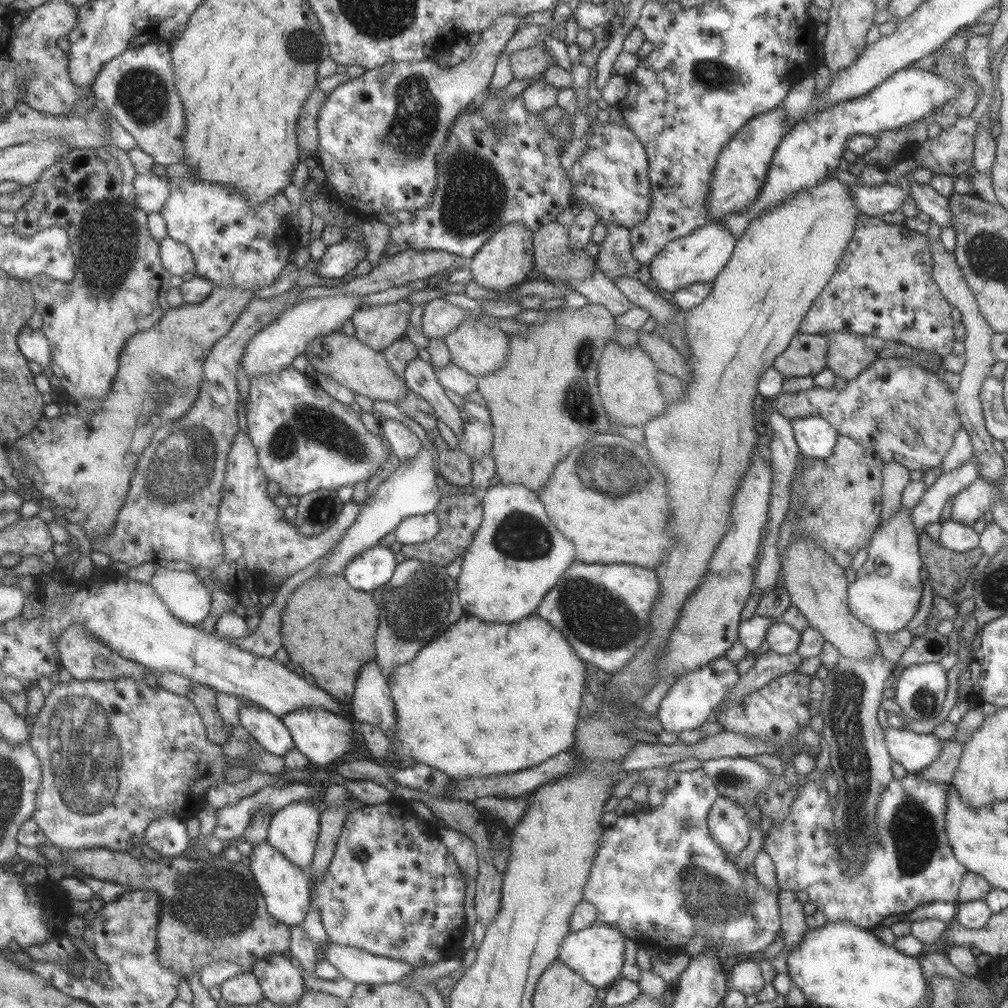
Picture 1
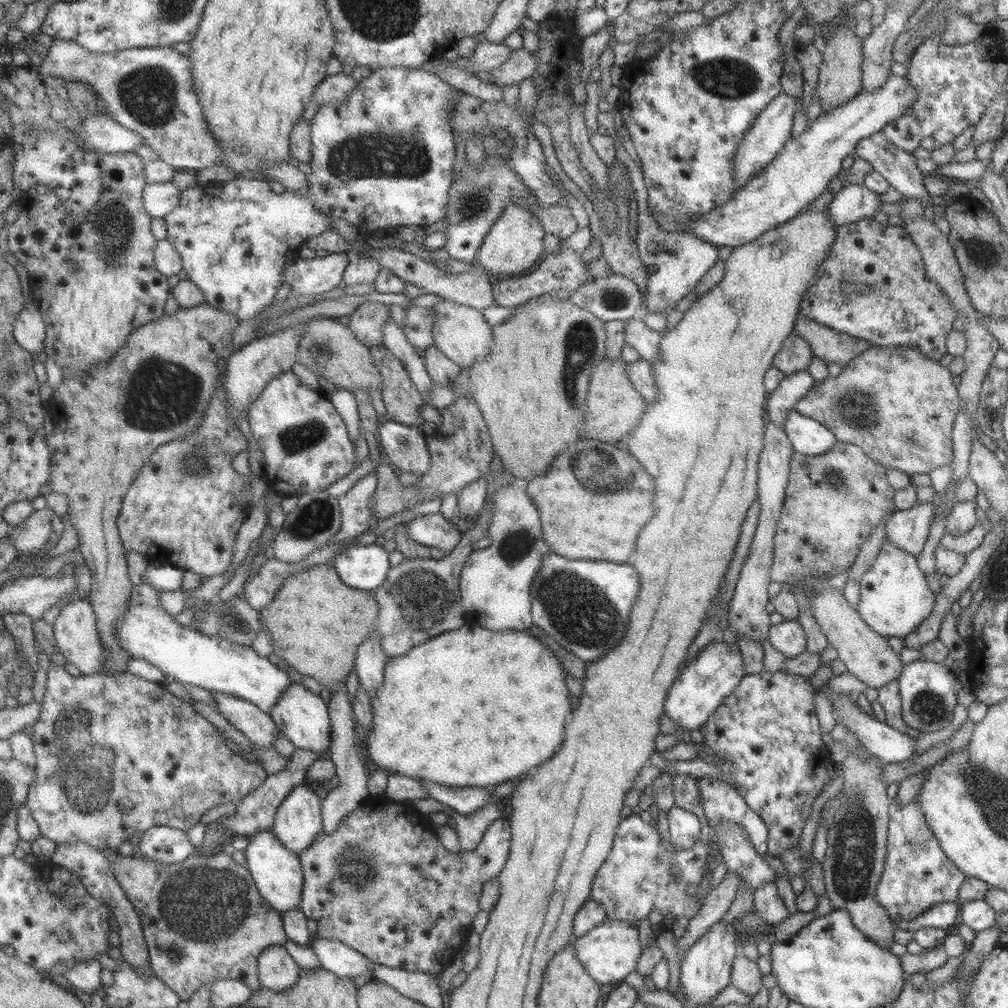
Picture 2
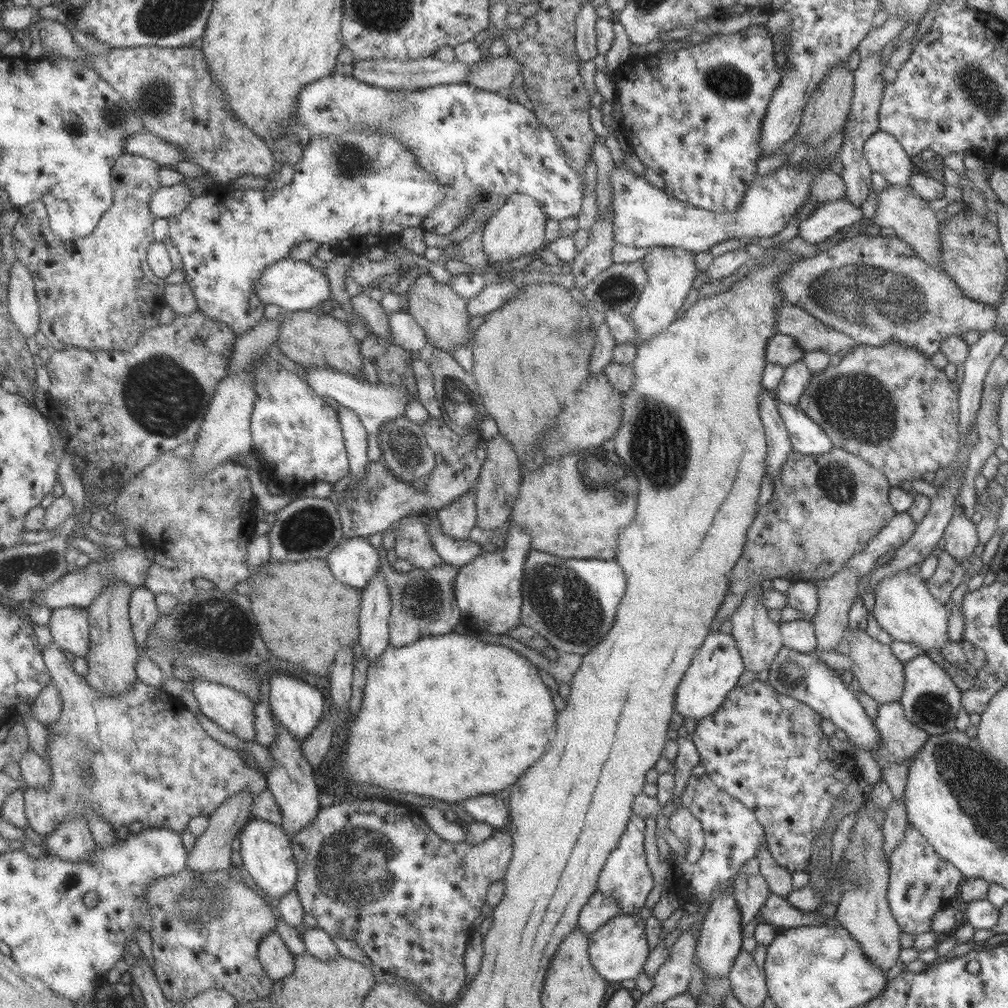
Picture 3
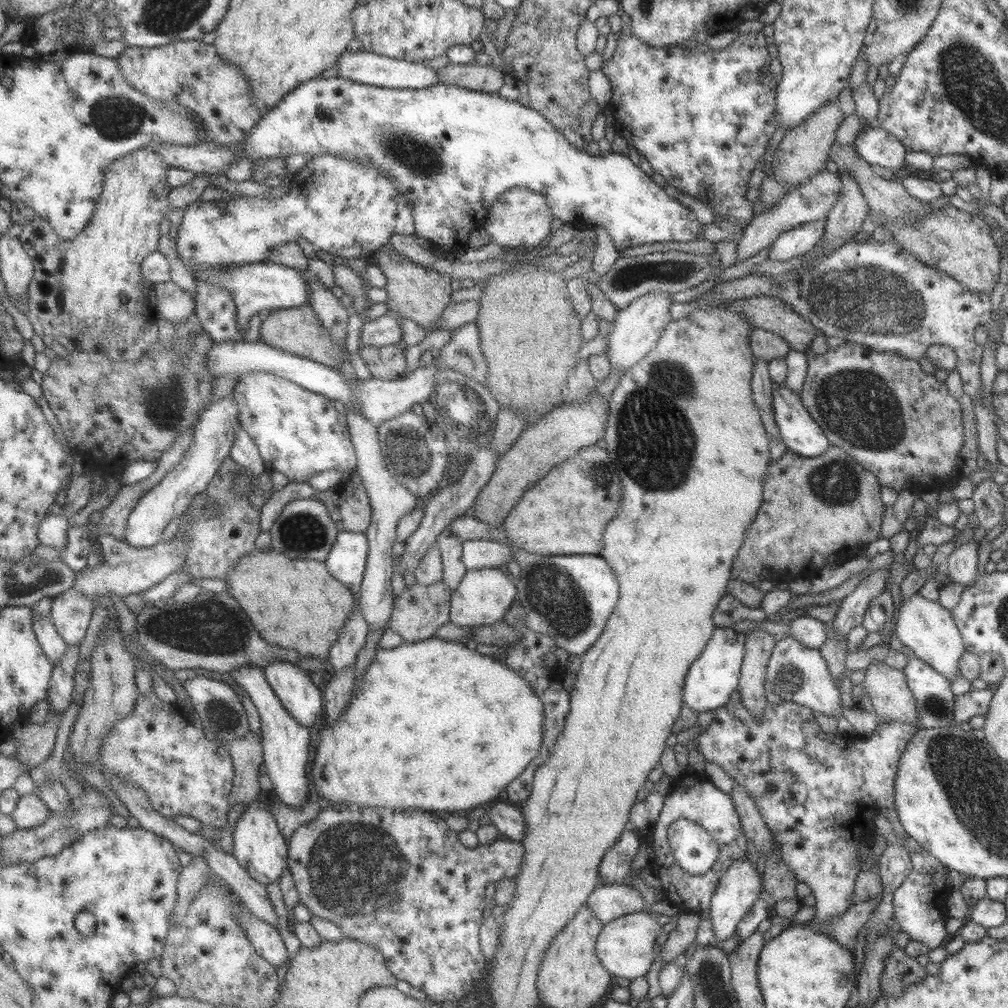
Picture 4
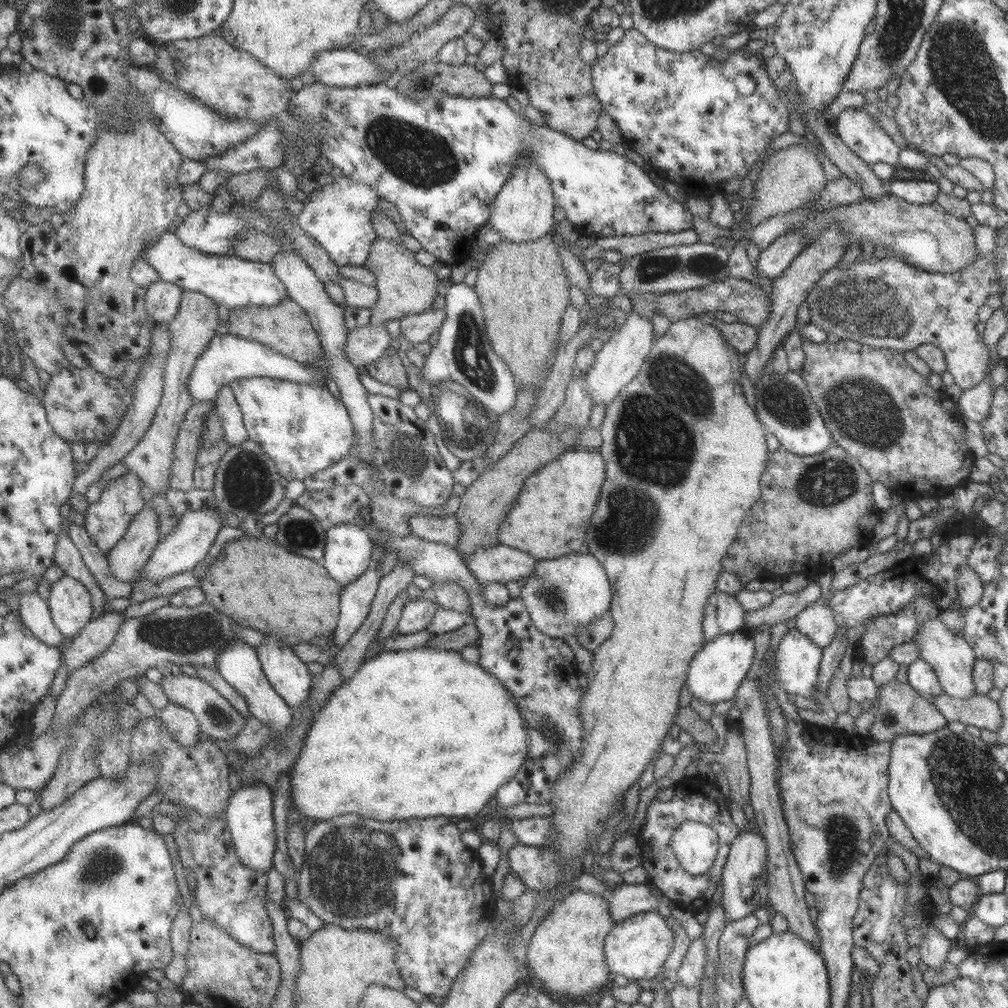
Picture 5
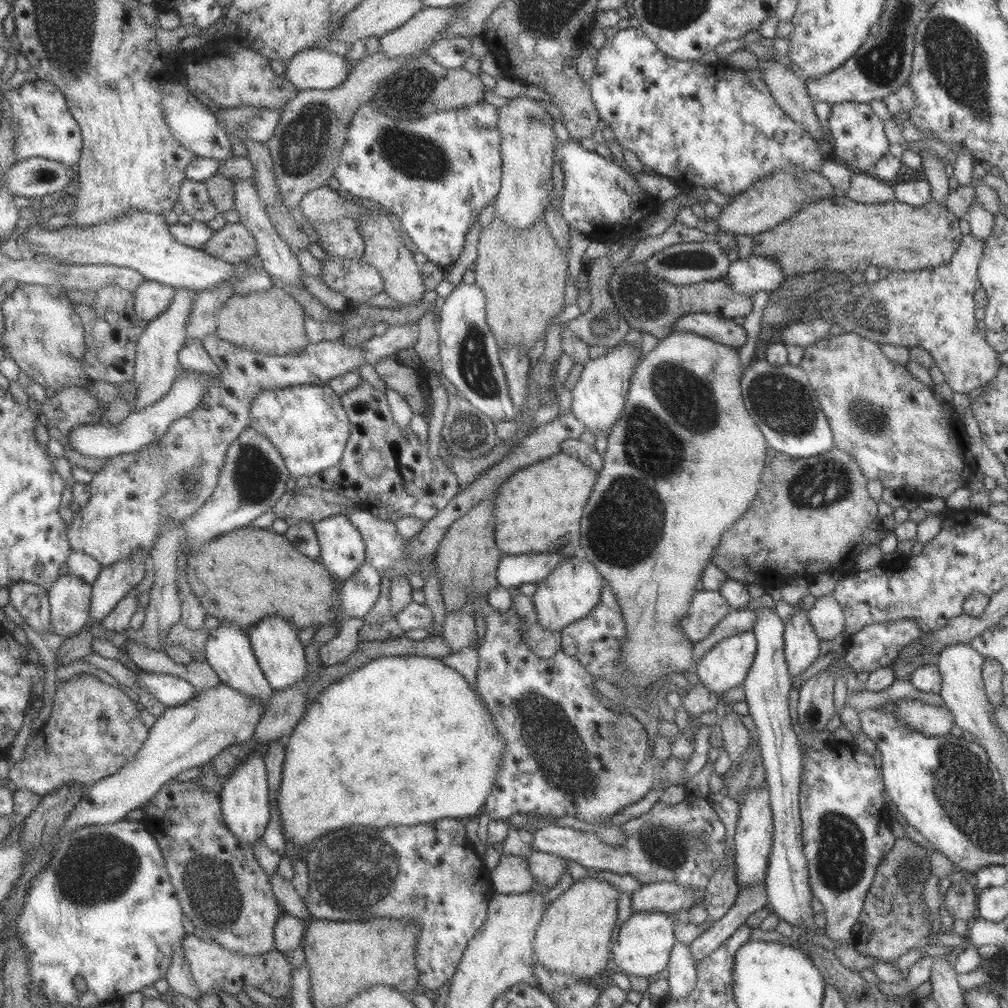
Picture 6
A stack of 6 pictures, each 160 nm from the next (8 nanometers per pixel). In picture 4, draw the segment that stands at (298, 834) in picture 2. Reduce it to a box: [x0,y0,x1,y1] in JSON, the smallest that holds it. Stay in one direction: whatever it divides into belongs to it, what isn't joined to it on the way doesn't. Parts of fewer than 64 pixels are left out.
[230,663,312,807]

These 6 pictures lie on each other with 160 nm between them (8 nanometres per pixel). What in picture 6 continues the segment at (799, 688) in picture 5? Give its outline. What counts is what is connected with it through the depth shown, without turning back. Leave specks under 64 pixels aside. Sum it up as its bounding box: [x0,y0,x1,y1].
[783,604,819,679]

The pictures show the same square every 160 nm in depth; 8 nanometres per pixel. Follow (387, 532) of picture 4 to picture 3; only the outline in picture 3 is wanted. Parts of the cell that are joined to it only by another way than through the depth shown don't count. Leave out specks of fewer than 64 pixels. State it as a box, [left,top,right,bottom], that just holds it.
[360,569,391,666]

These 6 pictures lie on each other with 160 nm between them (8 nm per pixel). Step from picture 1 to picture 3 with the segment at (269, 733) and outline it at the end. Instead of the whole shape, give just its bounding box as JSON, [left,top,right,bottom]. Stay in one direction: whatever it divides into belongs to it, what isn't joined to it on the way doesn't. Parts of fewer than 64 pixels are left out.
[193,678,256,740]

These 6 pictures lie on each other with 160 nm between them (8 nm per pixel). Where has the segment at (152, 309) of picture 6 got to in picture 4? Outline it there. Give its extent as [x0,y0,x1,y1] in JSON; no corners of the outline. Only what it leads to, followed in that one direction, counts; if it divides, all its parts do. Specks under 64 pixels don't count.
[156,281,196,324]

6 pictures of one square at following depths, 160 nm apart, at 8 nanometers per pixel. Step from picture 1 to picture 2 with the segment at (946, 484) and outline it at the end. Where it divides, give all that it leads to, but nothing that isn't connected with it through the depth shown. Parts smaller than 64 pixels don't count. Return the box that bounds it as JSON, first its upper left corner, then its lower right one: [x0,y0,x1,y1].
[884,504,933,557]

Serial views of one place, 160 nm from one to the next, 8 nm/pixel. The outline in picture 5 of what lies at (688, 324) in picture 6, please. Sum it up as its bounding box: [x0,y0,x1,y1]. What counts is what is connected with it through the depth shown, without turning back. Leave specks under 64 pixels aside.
[693,313,757,355]

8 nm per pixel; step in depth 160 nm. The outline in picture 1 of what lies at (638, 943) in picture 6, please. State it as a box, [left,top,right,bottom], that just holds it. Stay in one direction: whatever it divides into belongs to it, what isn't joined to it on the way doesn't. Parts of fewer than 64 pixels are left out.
[558,924,627,989]

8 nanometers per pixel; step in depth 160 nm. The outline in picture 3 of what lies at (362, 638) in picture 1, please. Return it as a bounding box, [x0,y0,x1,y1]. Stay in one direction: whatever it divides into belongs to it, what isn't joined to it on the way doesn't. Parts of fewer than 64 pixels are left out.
[251,559,363,676]

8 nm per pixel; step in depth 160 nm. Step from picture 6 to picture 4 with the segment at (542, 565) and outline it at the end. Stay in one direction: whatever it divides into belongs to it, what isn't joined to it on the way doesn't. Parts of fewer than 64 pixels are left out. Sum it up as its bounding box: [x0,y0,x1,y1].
[462,539,512,571]

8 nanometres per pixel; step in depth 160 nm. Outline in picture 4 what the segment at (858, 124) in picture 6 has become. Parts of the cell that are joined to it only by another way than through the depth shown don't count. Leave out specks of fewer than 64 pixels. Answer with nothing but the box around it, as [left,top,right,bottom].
[853,127,906,172]

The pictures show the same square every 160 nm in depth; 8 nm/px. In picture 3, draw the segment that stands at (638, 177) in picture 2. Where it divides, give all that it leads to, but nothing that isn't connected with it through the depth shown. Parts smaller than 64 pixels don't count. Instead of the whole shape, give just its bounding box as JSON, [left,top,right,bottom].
[627,246,701,348]

